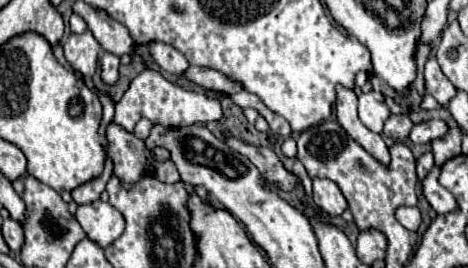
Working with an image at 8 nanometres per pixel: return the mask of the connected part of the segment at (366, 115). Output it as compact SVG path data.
M372 90L368 94L360 94L358 116L366 128L370 128L372 132L382 132L382 126L390 116L386 96L378 90Z

